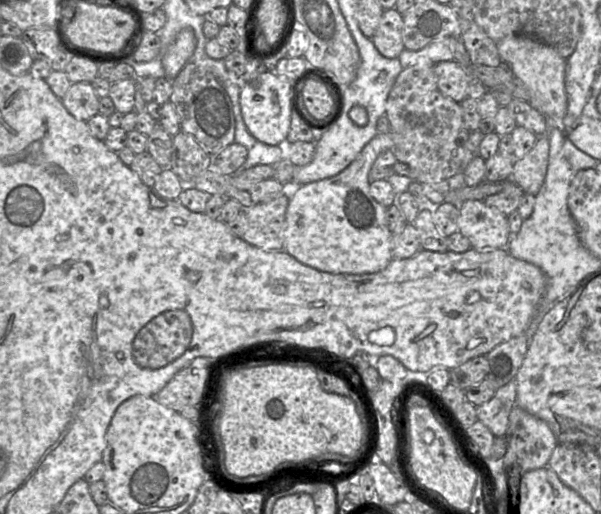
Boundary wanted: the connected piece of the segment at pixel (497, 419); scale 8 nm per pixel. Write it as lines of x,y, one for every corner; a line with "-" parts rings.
515,379
495,391
493,397
476,407
477,419
482,422
495,437
505,436
509,415
517,399

